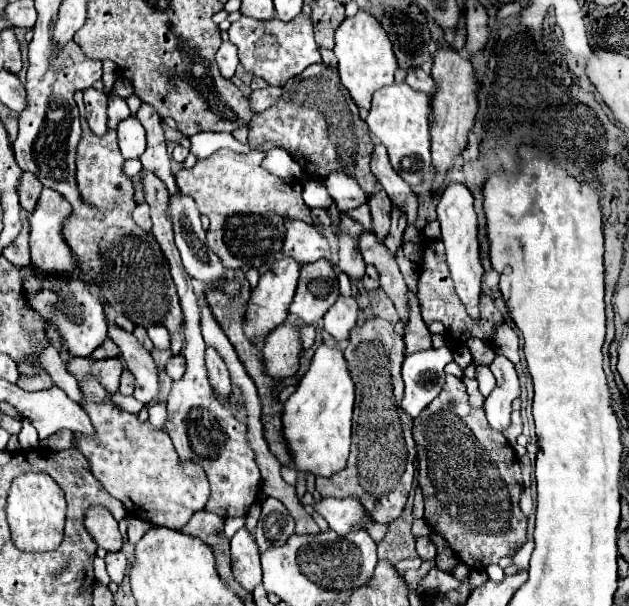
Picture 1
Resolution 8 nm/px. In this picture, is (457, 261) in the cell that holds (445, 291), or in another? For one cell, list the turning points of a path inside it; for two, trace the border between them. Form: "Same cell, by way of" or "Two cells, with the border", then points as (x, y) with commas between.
Two cells, with the border (441, 239), (445, 247), (445, 260), (449, 269), (449, 278), (452, 278), (457, 296), (466, 306), (467, 312), (475, 318)

